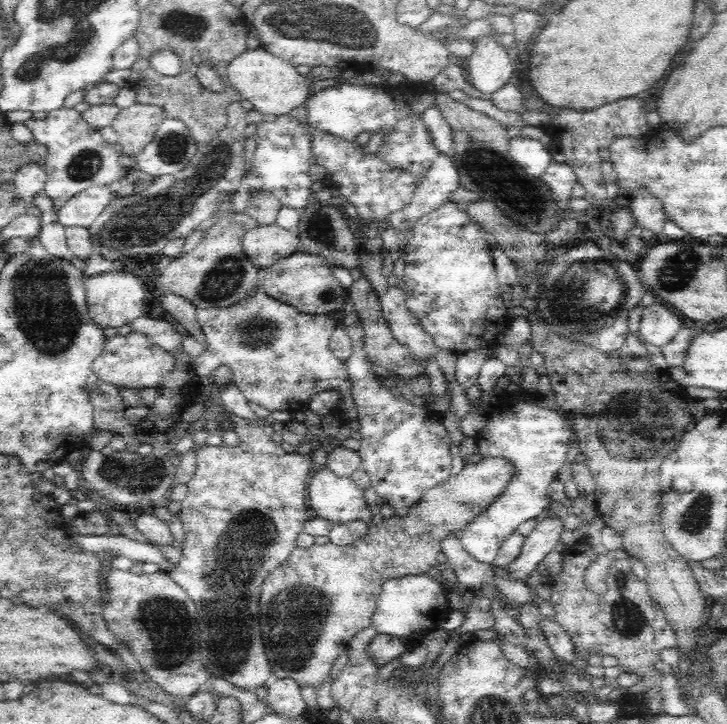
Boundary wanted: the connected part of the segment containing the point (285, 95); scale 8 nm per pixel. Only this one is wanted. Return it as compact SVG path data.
M251 48L245 54L238 55L228 66L227 80L243 100L252 103L253 110L277 117L290 115L292 110L304 105L316 92L315 84L306 75L303 76L292 64L263 48Z

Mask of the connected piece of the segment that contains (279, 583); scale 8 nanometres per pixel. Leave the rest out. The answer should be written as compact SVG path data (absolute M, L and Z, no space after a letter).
M482 457L477 463L472 463L470 466L463 467L461 473L457 476L450 476L446 482L438 487L432 488L430 492L424 494L422 502L418 506L412 508L412 512L406 516L406 518L396 518L392 516L388 520L373 520L369 522L368 532L369 536L363 540L363 542L356 542L353 546L342 547L335 546L328 543L326 545L318 546L314 544L310 549L297 548L293 552L289 560L280 566L264 584L264 596L262 596L262 614L260 623L262 623L262 638L264 639L264 648L268 660L270 661L271 672L274 678L292 678L296 680L296 683L304 689L305 687L311 687L317 690L320 686L329 682L332 667L336 658L340 655L347 642L360 630L370 626L370 621L373 618L374 612L377 608L377 598L381 591L381 586L386 582L387 578L402 578L412 574L424 574L431 568L438 566L437 557L440 554L440 539L444 538L446 534L457 534L467 522L470 522L475 516L478 516L483 510L486 510L488 506L492 504L501 494L506 490L506 486L516 478L518 469L516 465L504 457Z

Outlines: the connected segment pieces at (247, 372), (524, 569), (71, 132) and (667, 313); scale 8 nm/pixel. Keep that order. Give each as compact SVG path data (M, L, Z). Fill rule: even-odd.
M259 289L252 296L228 308L196 309L195 317L209 346L207 351L191 362L198 377L207 377L208 372L213 372L221 362L226 363L233 371L235 383L246 399L271 412L304 412L308 409L312 397L326 390L349 394L345 362L336 359L329 349L329 340L336 323L326 315L300 314L294 307L279 299L270 298L264 290Z
M543 515L537 525L525 539L520 557L510 566L512 577L515 580L524 580L534 572L544 558L561 548L561 534L564 532L564 521L561 517Z
M63 109L47 113L45 120L32 120L27 123L27 126L33 131L35 140L48 147L48 162L44 170L47 174L45 184L46 196L50 198L53 207L60 209L68 200L74 196L94 188L94 186L105 186L109 188L118 180L121 172L120 158L121 155L115 150L113 144L103 140L98 130L90 126L83 118L82 113L76 109Z
M656 301L649 309L642 312L639 324L640 341L645 346L664 346L674 341L683 327L680 318L676 317L671 308Z

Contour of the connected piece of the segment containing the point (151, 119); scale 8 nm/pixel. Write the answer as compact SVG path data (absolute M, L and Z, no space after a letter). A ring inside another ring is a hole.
M134 104L128 108L121 109L118 117L112 122L111 127L116 131L117 143L123 148L122 154L136 157L156 137L160 124L165 120L164 111L159 106Z

